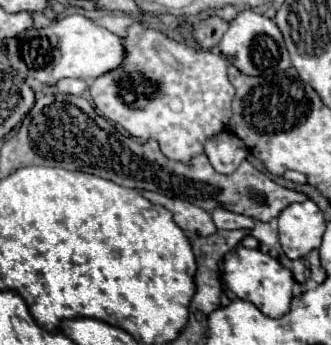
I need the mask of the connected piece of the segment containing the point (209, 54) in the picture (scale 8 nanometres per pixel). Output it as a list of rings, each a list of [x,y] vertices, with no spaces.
[[[140,22],[128,26],[126,36],[122,38],[122,44],[124,44],[124,60],[120,62],[120,66],[98,76],[90,84],[90,96],[96,108],[108,120],[114,120],[116,124],[120,124],[134,138],[140,138],[142,142],[156,140],[166,158],[182,164],[190,164],[194,156],[204,154],[206,140],[226,130],[230,122],[232,98],[236,90],[232,88],[226,76],[228,60],[212,50],[194,48],[194,46],[176,42],[164,36],[160,30],[148,28]]]

